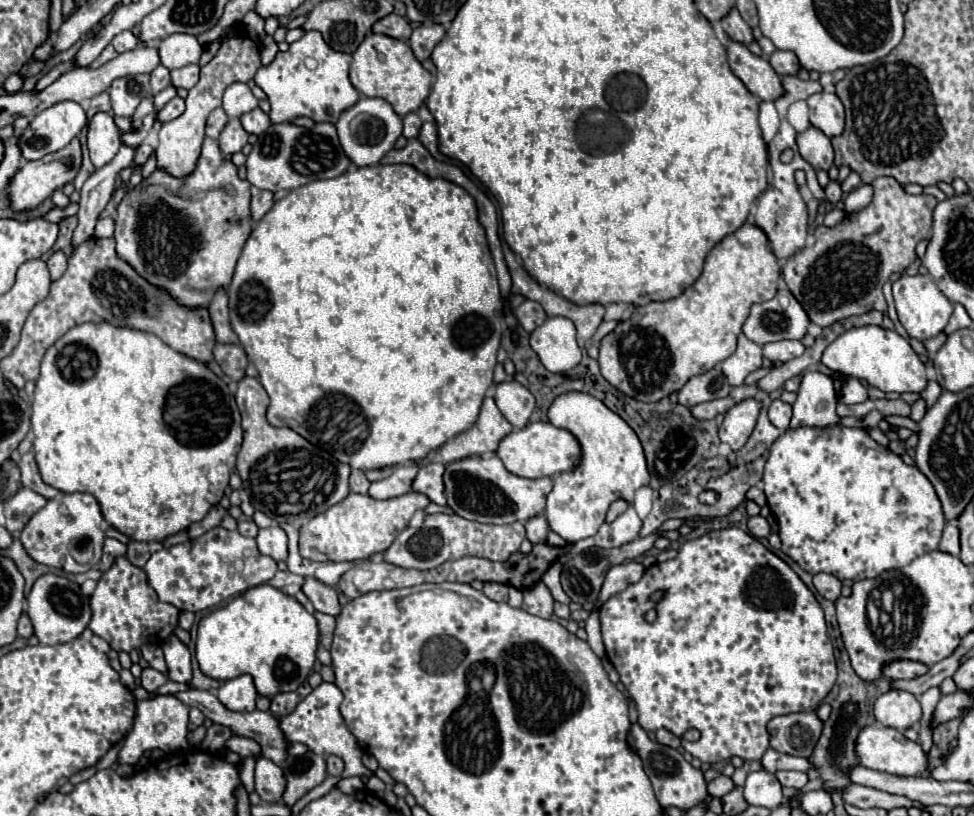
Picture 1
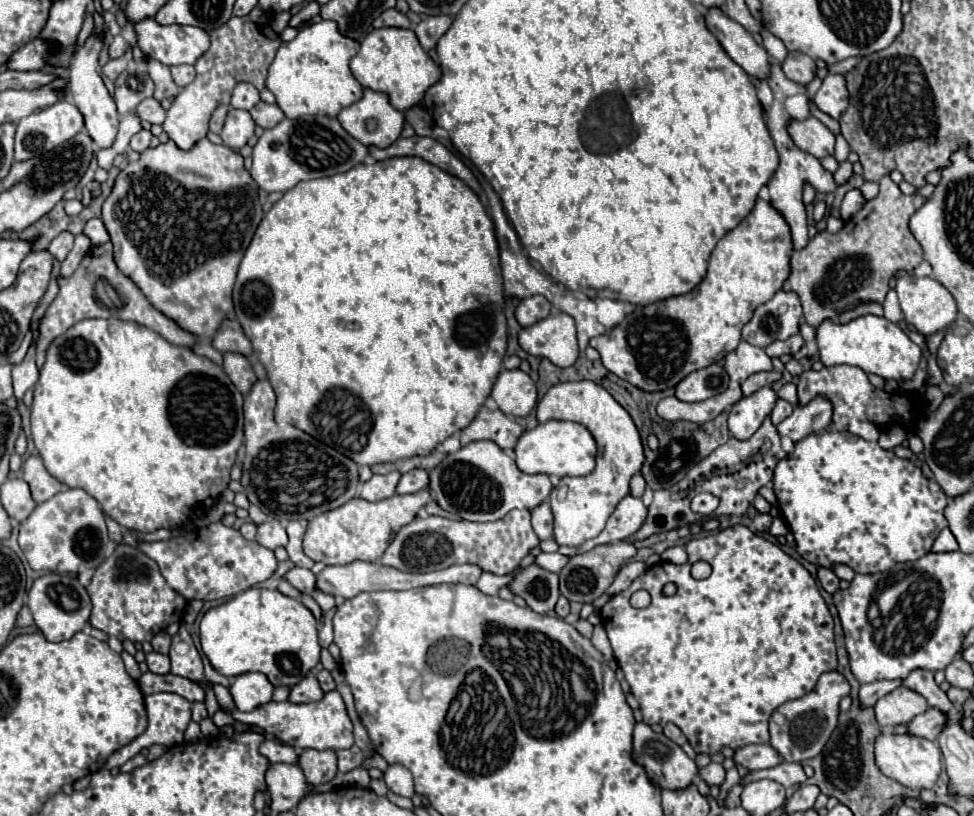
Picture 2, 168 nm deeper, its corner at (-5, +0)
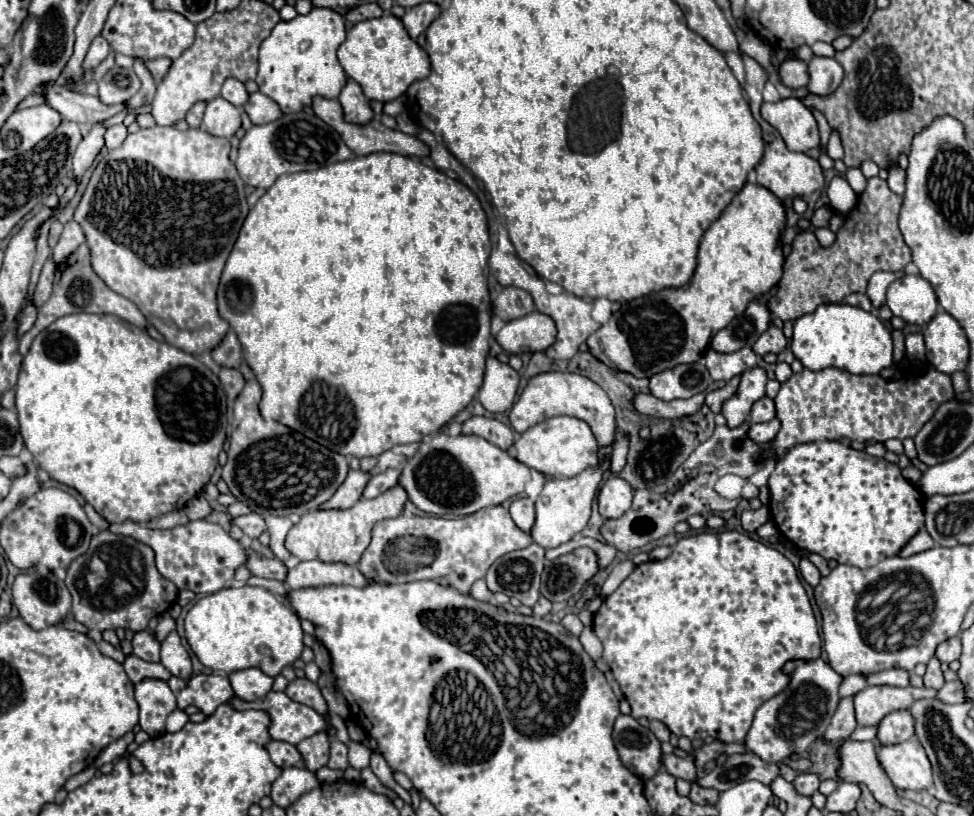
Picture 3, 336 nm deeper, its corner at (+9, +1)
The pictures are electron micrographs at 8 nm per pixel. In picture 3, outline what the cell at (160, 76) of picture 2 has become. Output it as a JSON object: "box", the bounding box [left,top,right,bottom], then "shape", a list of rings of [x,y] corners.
{"box":[126,58,156,110],"shape":[[[138,58],[134,60],[134,72],[140,78],[142,88],[140,88],[140,92],[136,92],[136,96],[132,96],[132,100],[126,102],[128,104],[128,110],[134,110],[134,108],[140,108],[140,106],[150,104],[152,98],[154,98],[154,94],[156,94],[156,82],[152,80],[152,76],[150,76],[148,68],[144,66],[144,62],[138,60]]]}

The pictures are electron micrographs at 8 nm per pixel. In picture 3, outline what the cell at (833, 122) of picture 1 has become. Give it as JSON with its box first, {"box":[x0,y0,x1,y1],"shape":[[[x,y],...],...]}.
{"box":[808,56,844,96],"shape":[[[814,56],[808,64],[810,70],[810,84],[808,90],[818,96],[832,94],[844,76],[842,66],[834,58],[824,58],[824,56]]]}

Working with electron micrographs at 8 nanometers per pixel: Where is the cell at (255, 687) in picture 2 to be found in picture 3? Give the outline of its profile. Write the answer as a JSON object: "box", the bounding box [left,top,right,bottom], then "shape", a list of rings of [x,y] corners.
{"box":[228,668,274,700],"shape":[[[246,668],[228,674],[234,694],[242,700],[258,700],[272,690],[274,678],[264,674],[260,668]]]}

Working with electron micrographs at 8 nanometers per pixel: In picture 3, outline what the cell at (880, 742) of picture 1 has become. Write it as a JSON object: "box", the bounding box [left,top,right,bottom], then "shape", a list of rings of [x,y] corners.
{"box":[878,738,934,790],"shape":[[[916,738],[892,746],[880,746],[878,760],[890,776],[894,788],[928,790],[934,784],[930,760]]]}

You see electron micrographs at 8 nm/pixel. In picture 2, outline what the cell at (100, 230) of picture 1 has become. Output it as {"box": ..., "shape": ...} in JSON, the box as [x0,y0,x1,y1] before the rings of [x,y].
{"box":[82,219,110,247],"shape":[[[90,219],[90,221],[86,223],[86,227],[82,229],[82,233],[90,237],[92,247],[96,247],[96,245],[102,245],[102,243],[110,241],[110,235],[108,235],[108,231],[106,231],[106,227],[104,227],[102,219]]]}

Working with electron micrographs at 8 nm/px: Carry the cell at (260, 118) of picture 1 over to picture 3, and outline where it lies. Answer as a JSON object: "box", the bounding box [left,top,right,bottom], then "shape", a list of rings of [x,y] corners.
{"box":[244,92,282,124],"shape":[[[262,92],[250,94],[250,100],[244,104],[244,110],[248,112],[252,124],[268,124],[282,116],[280,106],[272,98],[264,96]]]}

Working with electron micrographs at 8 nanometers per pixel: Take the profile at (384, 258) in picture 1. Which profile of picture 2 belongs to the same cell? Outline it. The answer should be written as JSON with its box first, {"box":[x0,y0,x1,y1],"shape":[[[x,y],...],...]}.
{"box":[234,157,506,465],"shape":[[[392,157],[386,161],[378,161],[374,165],[356,165],[346,173],[338,173],[332,177],[322,177],[322,179],[312,179],[312,181],[302,181],[298,183],[294,189],[286,191],[284,197],[280,201],[274,203],[274,207],[264,215],[262,223],[258,225],[246,253],[244,259],[240,263],[238,269],[238,279],[234,285],[234,309],[236,309],[236,319],[240,321],[246,337],[250,337],[250,343],[254,347],[254,353],[258,355],[260,363],[264,365],[266,373],[268,373],[268,381],[278,397],[276,403],[276,423],[290,423],[298,429],[302,429],[304,433],[312,435],[314,439],[338,449],[342,455],[350,457],[352,461],[356,461],[358,465],[376,465],[376,463],[388,463],[388,461],[398,461],[398,459],[406,459],[406,457],[416,457],[416,455],[428,455],[436,449],[438,443],[442,443],[446,437],[454,435],[460,429],[466,429],[466,425],[470,425],[470,421],[474,421],[478,409],[484,405],[486,397],[492,391],[492,385],[502,369],[502,359],[506,353],[506,317],[504,317],[504,295],[502,295],[502,275],[500,275],[500,259],[498,259],[498,243],[494,237],[494,223],[488,217],[484,205],[480,203],[478,195],[458,177],[438,169],[436,165],[420,159],[420,157]]]}

